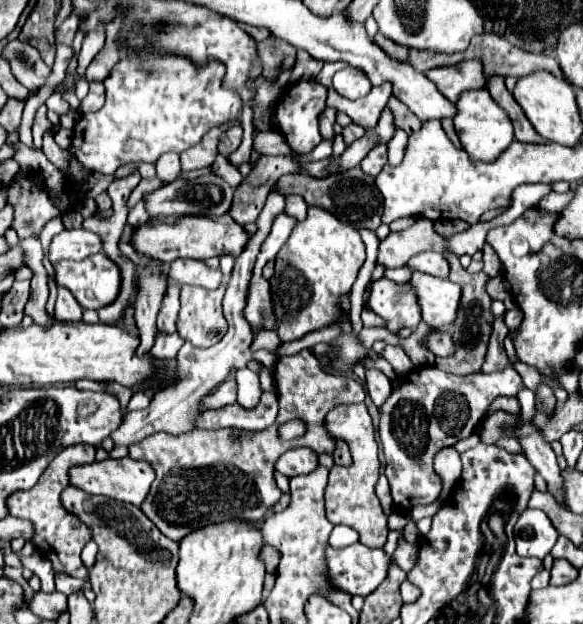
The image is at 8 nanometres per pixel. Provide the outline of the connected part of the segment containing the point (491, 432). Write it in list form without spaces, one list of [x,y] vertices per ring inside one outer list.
[[[496,411],[496,413],[490,413],[488,417],[486,417],[486,421],[484,421],[484,425],[482,425],[482,435],[480,435],[480,439],[484,441],[484,443],[496,443],[500,437],[510,437],[508,435],[508,431],[504,433],[504,431],[500,431],[500,423],[516,423],[516,415],[512,415],[512,413],[504,413],[504,411]]]

